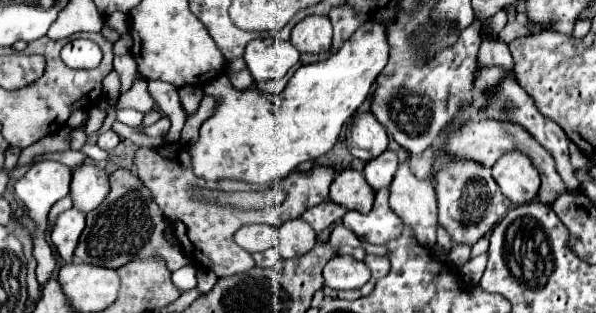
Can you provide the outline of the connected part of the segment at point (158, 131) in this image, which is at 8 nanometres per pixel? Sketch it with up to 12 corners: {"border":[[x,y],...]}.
{"border":[[170,119],[144,127],[150,137],[164,137],[170,129]]}

